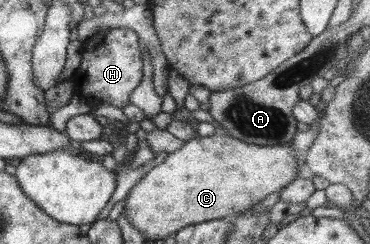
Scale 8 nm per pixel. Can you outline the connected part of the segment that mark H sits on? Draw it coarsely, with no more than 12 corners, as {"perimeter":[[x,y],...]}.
{"perimeter":[[110,28],[84,41],[76,94],[130,111],[143,77],[139,36]]}

